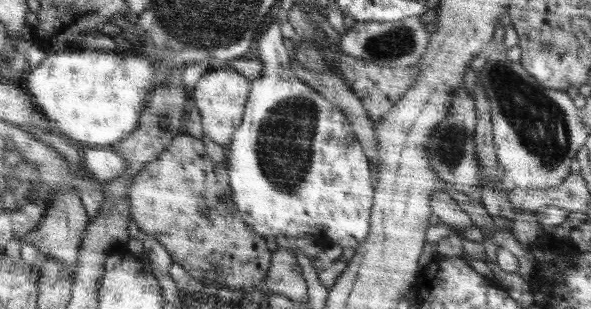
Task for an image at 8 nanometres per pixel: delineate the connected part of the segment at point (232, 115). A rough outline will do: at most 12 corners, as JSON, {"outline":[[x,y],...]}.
{"outline":[[224,64],[192,92],[204,135],[227,148],[243,123],[247,77]]}

